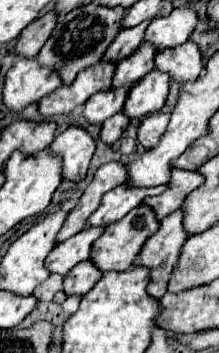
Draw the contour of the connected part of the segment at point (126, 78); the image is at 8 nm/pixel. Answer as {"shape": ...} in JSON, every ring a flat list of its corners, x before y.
{"shape":[[142,44,130,58,116,64,112,88,122,88,122,86,130,88,146,74,150,74,154,68,154,56,156,56,156,48,152,44]]}

